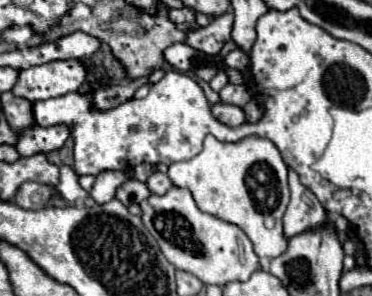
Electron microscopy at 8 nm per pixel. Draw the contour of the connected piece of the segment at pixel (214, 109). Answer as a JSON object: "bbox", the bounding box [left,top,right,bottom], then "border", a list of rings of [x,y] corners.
{"bbox":[211,102,245,126],"border":[[[217,102],[211,106],[211,114],[227,126],[241,126],[245,122],[243,110],[239,106],[231,106],[231,104],[219,104]]]}

